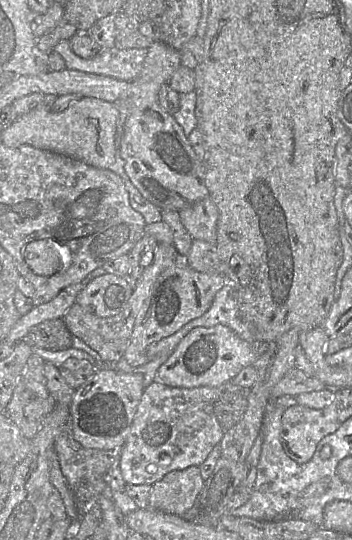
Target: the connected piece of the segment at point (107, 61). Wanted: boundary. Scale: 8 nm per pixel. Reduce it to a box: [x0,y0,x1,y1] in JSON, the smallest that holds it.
[53,40,147,81]

